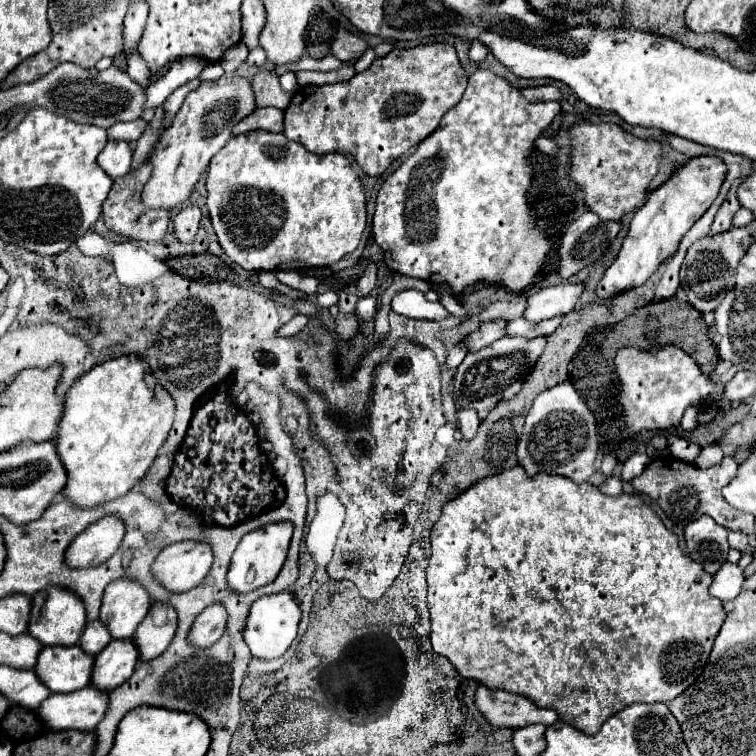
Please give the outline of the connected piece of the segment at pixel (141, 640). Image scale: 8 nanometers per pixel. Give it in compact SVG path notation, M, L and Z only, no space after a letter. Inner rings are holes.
M152 604L146 618L140 622L132 642L136 644L140 662L160 656L176 632L176 612L164 604Z

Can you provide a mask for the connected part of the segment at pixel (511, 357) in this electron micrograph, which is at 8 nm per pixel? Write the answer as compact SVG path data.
M500 338L494 344L468 354L464 358L464 362L458 366L456 376L454 376L454 402L458 408L468 408L468 410L476 410L476 414L480 416L480 420L484 420L488 416L488 412L504 398L512 398L526 374L532 370L532 366L536 364L538 356L544 350L546 340L544 338L534 338L534 340L524 340L524 338Z

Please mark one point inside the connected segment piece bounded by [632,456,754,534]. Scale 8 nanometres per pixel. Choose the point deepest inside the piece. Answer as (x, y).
(685, 492)

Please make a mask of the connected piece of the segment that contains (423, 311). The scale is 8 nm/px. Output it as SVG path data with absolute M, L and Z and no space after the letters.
M402 290L392 298L392 312L406 318L426 318L442 320L448 316L448 310L440 302L428 302L426 294L420 290Z

